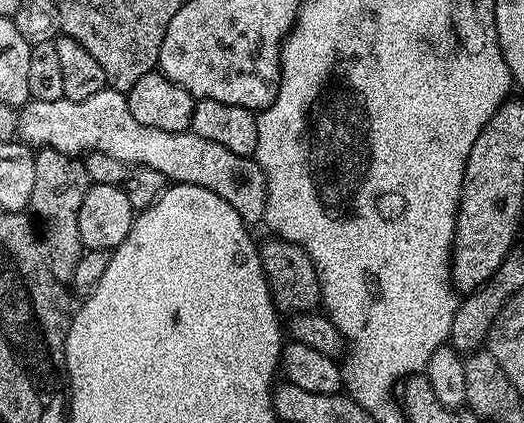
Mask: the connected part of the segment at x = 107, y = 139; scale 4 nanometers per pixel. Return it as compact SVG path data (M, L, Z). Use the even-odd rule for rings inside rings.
M105 87L99 94L91 94L91 98L83 98L83 102L74 100L56 100L55 102L39 102L30 99L29 103L20 109L17 118L17 131L20 139L30 146L38 149L54 148L68 156L80 157L82 154L102 152L111 154L111 158L119 158L119 162L132 164L146 164L151 170L159 170L166 181L175 184L190 184L203 186L211 190L211 194L219 194L227 206L231 206L250 226L259 225L265 219L267 206L267 178L258 166L253 156L240 156L231 154L219 146L219 142L207 142L207 138L199 138L194 132L168 132L155 130L151 126L143 126L143 122L135 122L135 114L129 109L129 98L126 93L116 92L113 88Z

